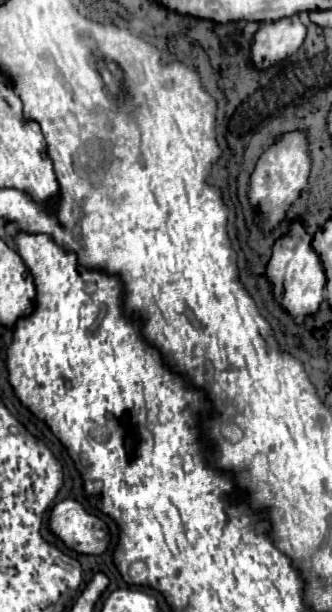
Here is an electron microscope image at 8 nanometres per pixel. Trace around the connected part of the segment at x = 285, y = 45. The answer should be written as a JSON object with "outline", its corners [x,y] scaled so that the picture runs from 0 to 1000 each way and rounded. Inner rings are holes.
{"outline":[[[898,26],[789,39],[759,62],[753,98],[771,111],[807,111],[807,105],[831,105],[831,98],[880,92],[910,75],[916,59],[922,42]]]}

